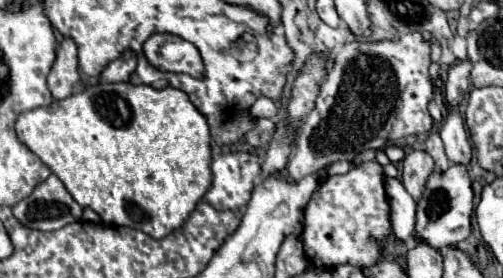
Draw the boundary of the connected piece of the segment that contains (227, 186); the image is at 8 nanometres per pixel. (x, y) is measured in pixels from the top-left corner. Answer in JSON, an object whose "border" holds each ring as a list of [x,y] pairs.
{"border":[[[221,153],[211,163],[213,183],[205,193],[205,201],[215,209],[241,209],[249,203],[261,167],[251,153]]]}

